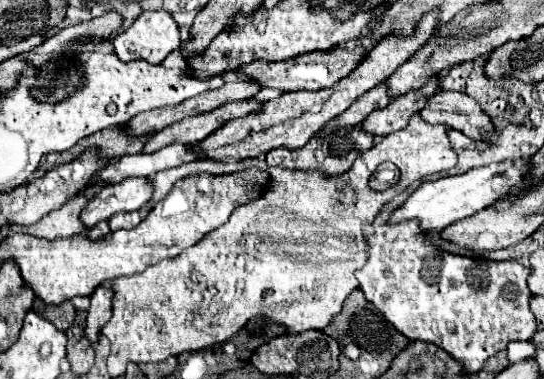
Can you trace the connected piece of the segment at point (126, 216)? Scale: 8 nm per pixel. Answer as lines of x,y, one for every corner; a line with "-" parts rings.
141,211
135,213
115,213
115,217
109,219
109,229
119,231
119,229
135,229
141,223

